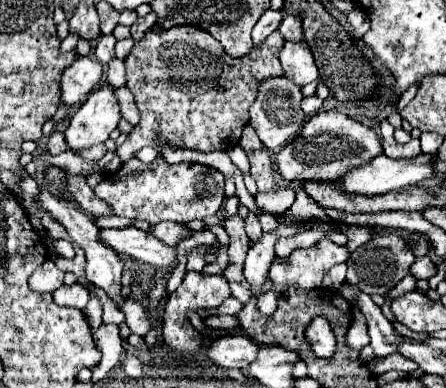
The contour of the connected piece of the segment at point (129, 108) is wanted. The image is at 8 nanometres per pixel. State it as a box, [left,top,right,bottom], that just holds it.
[114,86,140,126]

